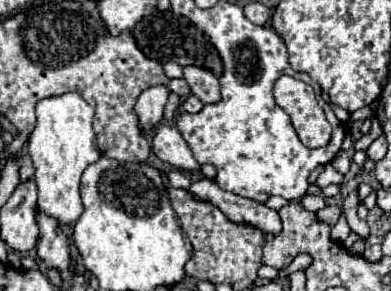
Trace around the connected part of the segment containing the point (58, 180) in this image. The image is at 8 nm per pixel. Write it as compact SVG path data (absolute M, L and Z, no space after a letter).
M68 92L40 100L36 104L36 118L36 128L28 138L28 152L36 168L38 210L56 218L60 226L72 226L84 212L80 200L82 172L100 158L96 134L92 130L94 108L78 92Z

